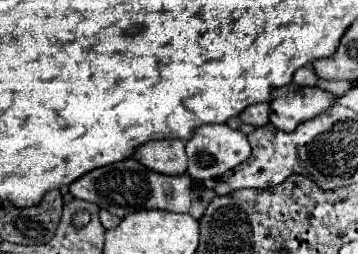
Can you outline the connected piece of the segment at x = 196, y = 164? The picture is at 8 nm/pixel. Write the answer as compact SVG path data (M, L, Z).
M206 125L194 133L194 137L186 143L188 153L188 175L196 181L218 179L228 169L244 163L250 157L250 143L242 131L230 129L228 125Z

